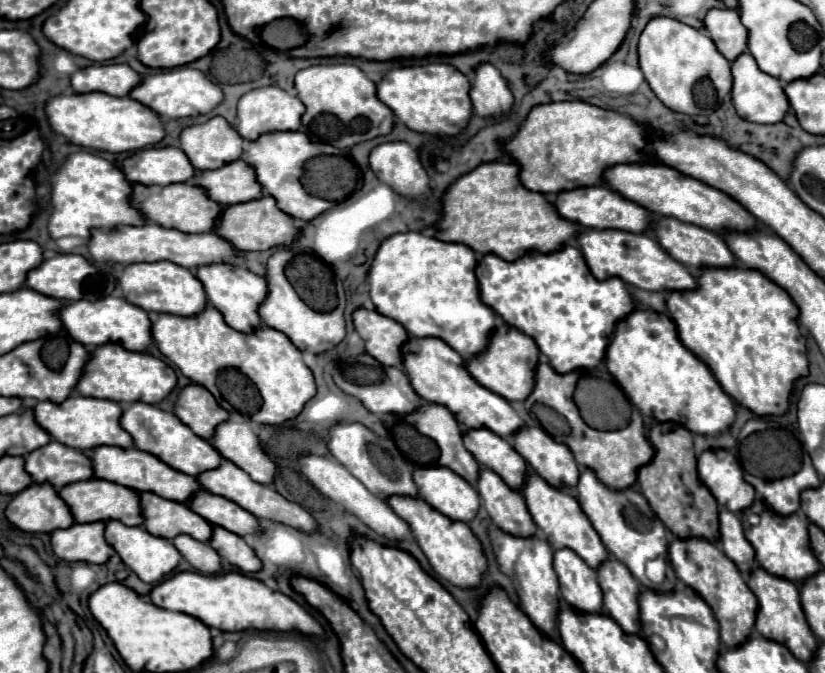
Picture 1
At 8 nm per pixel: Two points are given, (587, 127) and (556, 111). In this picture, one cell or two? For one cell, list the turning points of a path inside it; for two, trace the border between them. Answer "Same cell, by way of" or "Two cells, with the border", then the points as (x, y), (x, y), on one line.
Same cell, by way of (573, 114)

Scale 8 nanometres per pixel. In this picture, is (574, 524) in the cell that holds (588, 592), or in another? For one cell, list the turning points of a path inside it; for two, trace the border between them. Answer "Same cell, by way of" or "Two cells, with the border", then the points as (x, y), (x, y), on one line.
Two cells, with the border (554, 551), (561, 548), (570, 548), (583, 558), (591, 568), (596, 569)

